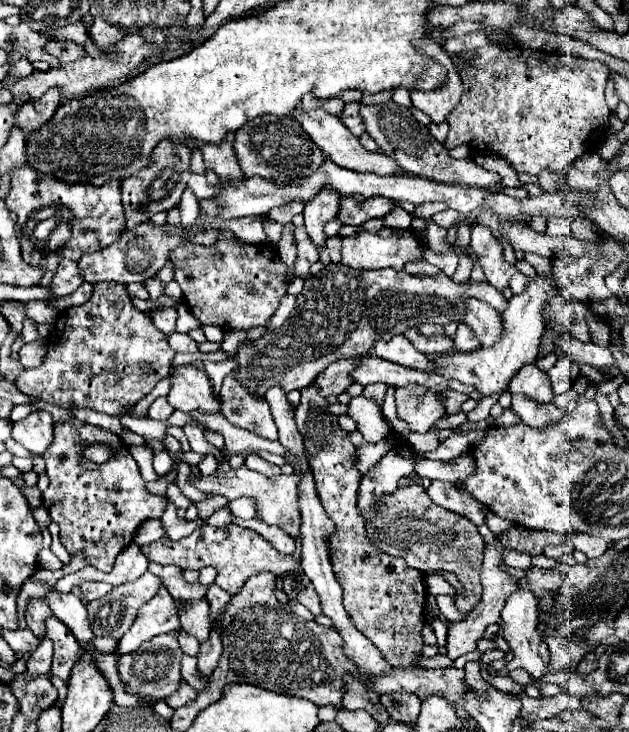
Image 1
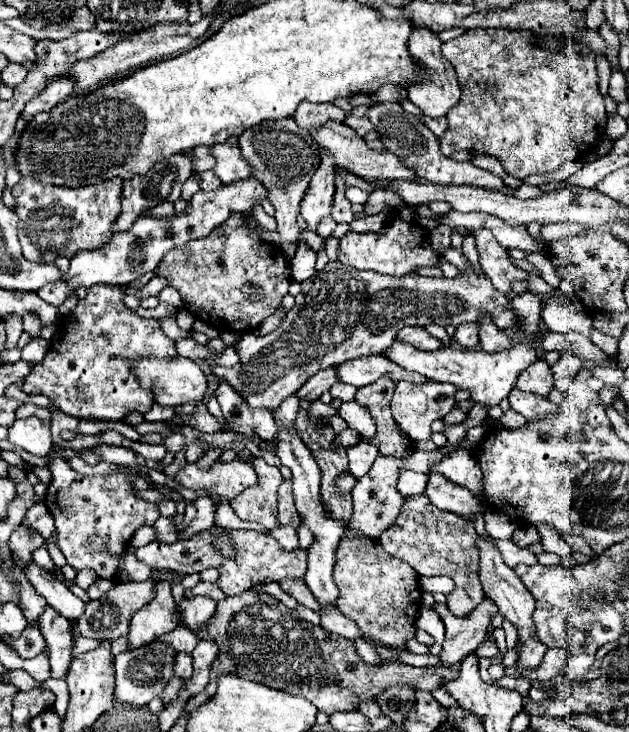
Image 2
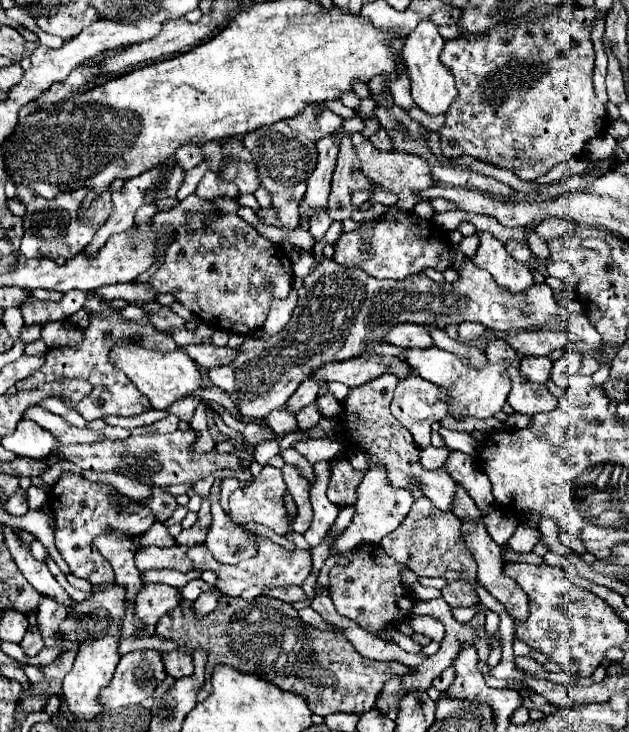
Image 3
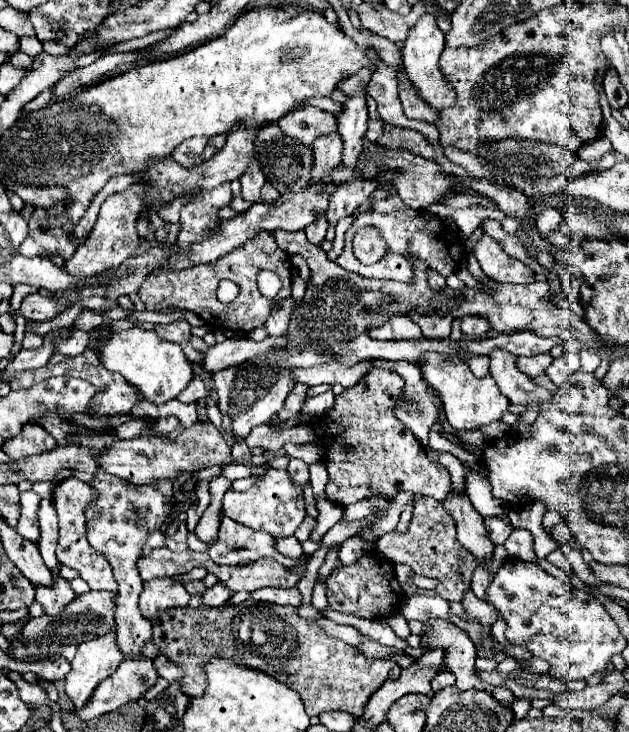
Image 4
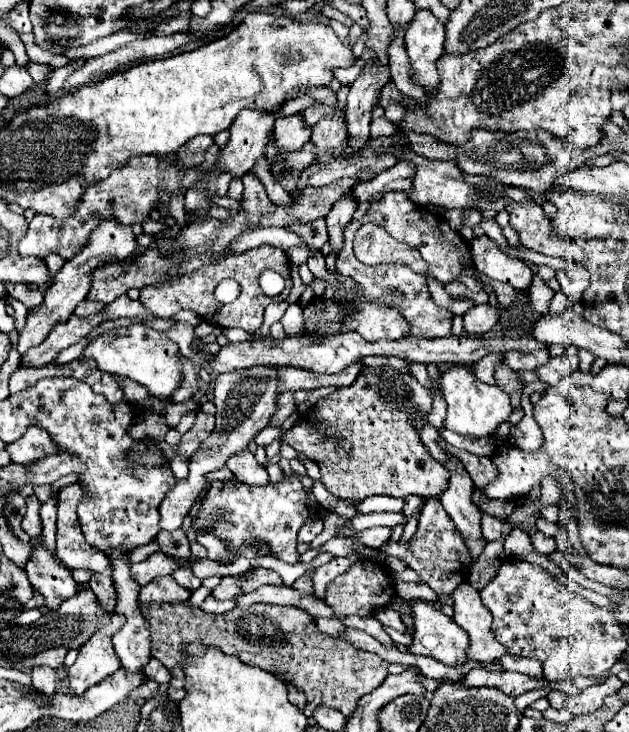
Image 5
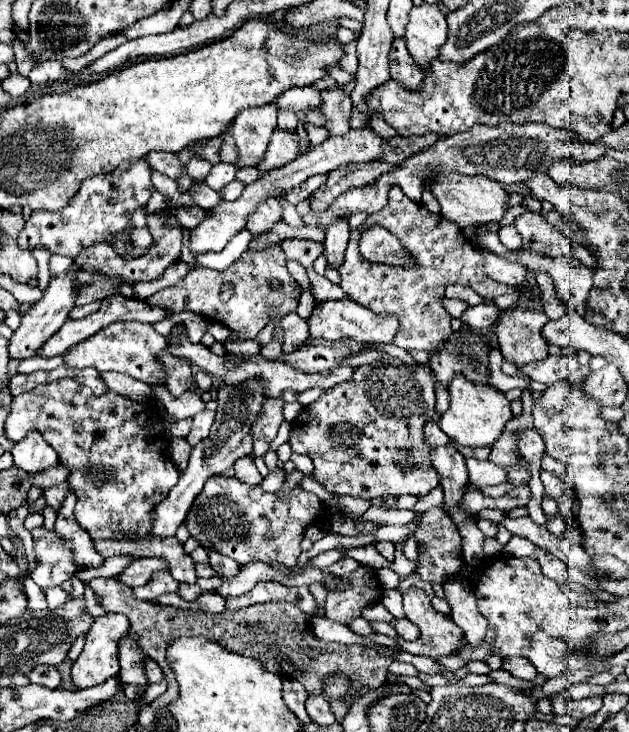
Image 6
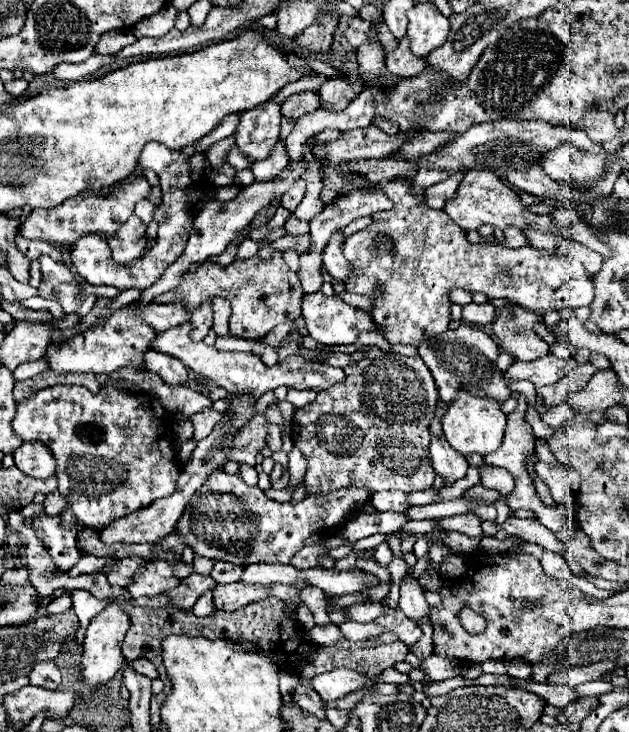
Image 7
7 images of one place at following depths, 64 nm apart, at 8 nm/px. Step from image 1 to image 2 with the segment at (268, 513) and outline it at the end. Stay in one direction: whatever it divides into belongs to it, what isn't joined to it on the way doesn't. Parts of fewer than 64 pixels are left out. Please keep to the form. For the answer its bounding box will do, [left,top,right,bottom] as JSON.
[176,460,300,528]

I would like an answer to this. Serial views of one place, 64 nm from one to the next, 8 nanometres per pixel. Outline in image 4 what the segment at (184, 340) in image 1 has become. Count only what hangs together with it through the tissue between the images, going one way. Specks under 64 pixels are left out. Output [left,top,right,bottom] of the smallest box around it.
[202,336,286,372]

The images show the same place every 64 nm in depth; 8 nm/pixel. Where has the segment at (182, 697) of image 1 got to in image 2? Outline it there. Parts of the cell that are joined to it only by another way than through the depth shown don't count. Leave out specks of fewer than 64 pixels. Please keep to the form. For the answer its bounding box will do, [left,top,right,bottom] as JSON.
[162,676,182,702]

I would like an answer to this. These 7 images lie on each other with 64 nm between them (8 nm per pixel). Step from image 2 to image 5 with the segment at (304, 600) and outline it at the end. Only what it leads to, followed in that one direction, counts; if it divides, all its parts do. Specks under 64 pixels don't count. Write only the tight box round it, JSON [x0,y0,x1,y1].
[238,586,302,608]

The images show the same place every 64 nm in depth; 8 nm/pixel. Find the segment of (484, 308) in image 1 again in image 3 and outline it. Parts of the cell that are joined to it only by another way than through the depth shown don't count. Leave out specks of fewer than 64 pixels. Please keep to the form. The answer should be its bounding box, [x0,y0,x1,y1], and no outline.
[484,338,516,362]

